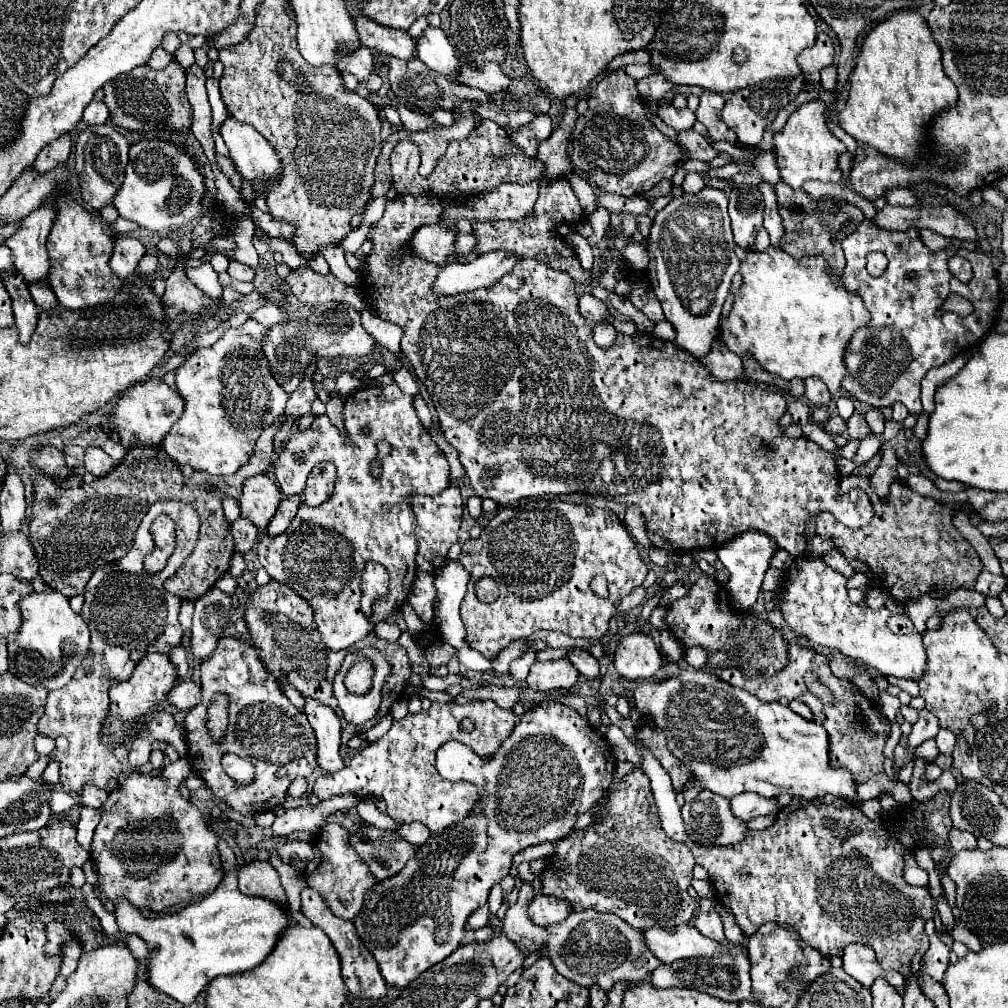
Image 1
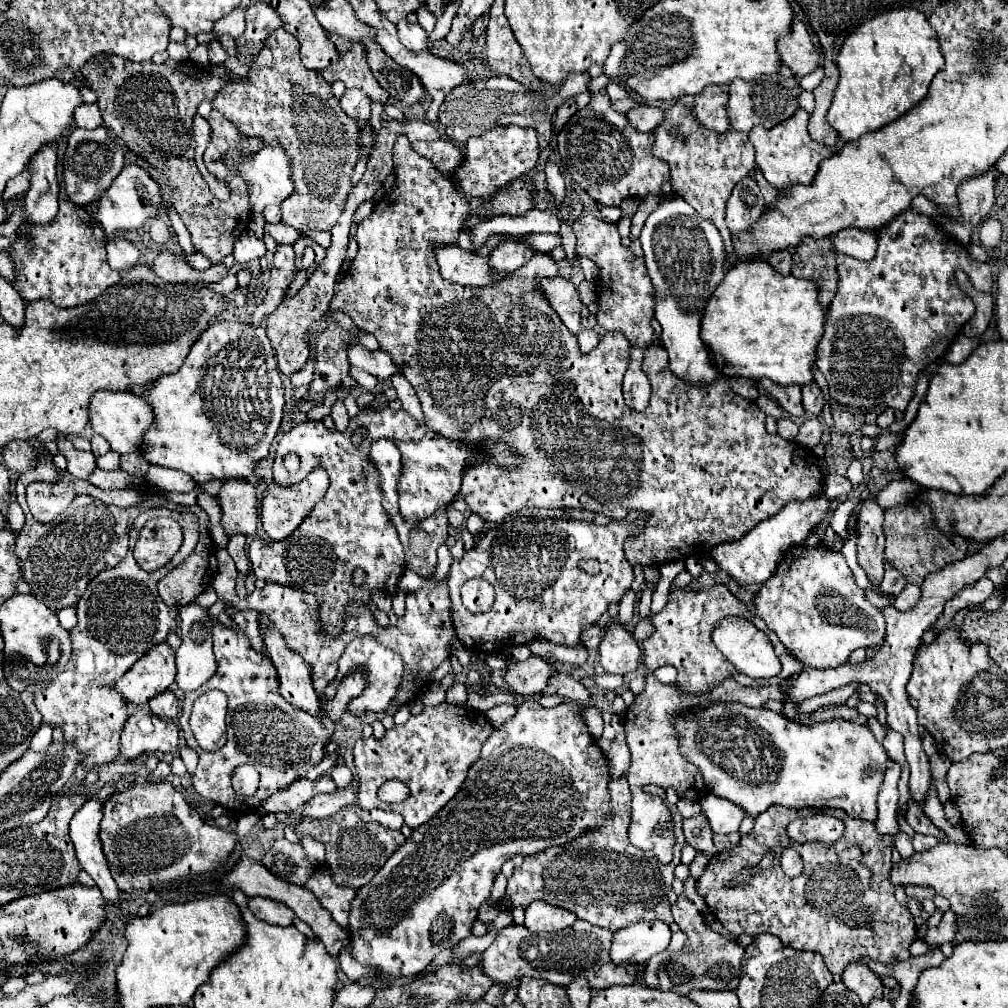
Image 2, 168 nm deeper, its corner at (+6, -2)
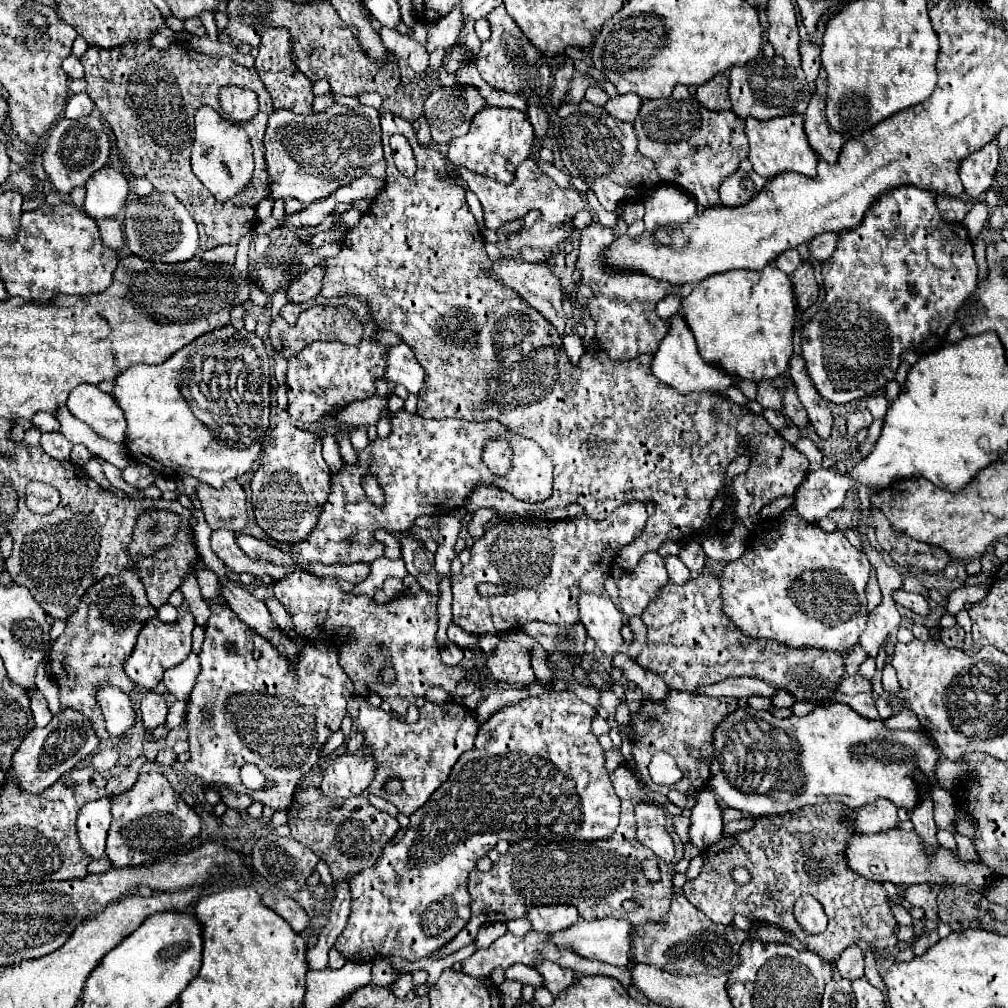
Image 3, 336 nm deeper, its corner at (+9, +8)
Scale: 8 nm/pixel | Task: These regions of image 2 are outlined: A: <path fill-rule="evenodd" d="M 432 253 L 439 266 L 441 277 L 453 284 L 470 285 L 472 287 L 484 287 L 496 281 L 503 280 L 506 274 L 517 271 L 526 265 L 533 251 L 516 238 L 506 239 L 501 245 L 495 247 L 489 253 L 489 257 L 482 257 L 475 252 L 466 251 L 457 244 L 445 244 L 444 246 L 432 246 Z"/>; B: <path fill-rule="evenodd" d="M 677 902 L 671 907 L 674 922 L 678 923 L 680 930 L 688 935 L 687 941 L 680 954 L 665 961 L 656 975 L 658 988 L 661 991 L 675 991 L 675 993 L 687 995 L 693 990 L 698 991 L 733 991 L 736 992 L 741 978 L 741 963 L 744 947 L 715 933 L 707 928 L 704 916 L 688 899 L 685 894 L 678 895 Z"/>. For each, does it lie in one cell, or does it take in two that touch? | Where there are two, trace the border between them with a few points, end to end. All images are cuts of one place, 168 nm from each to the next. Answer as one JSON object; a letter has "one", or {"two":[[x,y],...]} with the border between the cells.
{"A":{"two":[[486,257],[487,266],[491,271],[505,274]]},"B":"one"}

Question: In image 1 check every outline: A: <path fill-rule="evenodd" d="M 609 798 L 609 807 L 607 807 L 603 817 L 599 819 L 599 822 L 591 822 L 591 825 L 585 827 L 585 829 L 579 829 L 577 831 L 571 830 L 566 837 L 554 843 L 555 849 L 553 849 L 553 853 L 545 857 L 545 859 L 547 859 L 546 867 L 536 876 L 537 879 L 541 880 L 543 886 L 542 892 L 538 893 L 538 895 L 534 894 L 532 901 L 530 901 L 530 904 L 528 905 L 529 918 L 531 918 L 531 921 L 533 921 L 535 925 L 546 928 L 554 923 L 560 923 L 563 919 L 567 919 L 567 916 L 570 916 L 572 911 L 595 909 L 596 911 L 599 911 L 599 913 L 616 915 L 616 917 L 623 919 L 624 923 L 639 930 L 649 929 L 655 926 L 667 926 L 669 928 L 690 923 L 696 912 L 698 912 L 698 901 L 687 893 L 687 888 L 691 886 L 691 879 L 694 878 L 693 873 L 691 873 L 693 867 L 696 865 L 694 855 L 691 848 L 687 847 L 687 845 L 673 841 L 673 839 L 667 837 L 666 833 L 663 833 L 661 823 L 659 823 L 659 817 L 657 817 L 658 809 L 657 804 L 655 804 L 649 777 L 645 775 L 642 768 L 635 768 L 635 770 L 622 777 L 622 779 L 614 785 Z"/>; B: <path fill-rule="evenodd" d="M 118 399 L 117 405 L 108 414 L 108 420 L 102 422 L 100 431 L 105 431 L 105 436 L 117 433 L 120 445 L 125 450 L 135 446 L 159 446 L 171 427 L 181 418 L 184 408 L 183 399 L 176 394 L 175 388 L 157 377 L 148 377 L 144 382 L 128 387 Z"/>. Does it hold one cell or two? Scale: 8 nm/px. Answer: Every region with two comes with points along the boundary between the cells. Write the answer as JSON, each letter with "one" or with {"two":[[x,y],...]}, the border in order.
{"A":{"two":[[541,892],[561,896],[574,910]]},"B":"one"}

